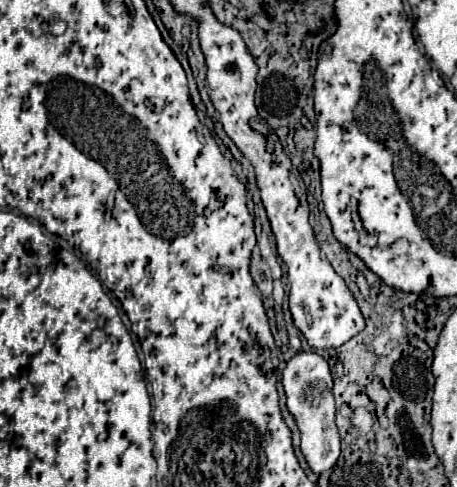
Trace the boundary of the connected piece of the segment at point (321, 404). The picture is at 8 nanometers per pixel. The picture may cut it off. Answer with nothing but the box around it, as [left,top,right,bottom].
[283,352,335,468]

